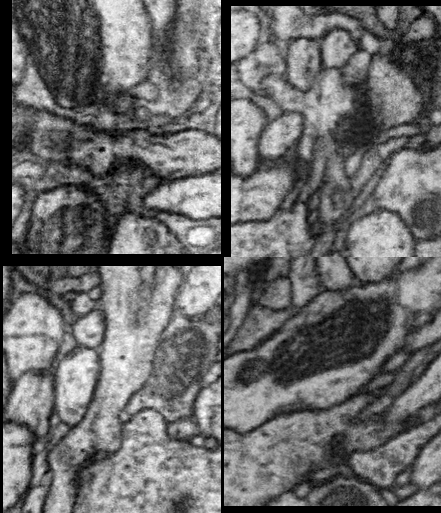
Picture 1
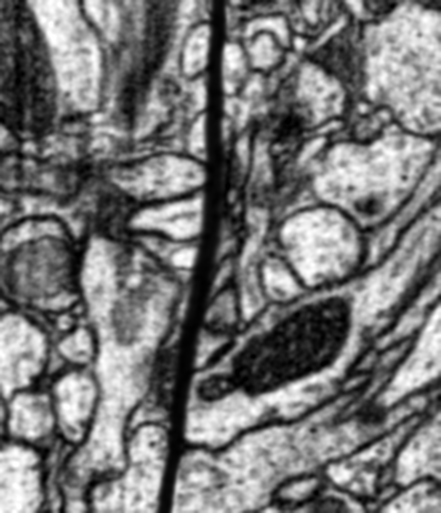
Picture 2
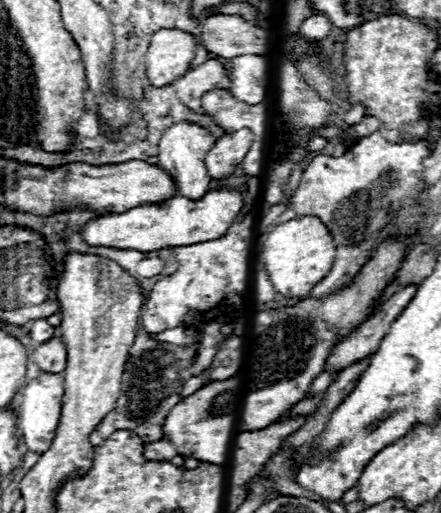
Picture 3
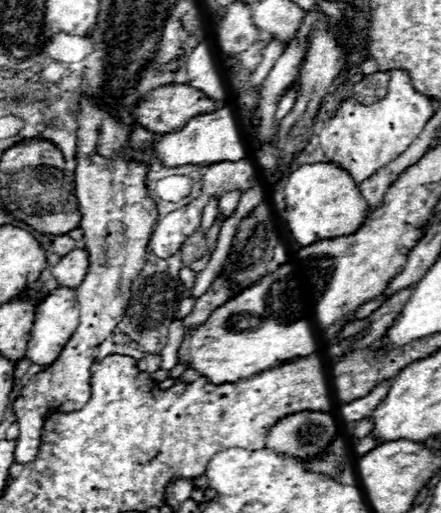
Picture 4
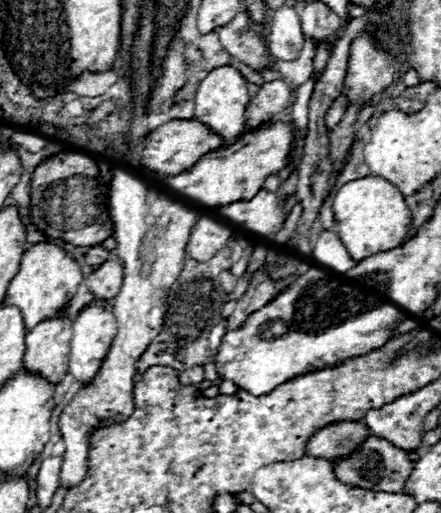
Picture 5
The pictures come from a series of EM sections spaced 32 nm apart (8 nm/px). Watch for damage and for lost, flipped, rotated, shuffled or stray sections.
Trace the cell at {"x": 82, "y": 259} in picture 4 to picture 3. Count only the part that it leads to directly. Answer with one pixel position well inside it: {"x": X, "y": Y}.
{"x": 51, "y": 358}

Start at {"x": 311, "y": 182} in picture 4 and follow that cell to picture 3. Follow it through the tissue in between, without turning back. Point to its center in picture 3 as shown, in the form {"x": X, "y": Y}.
{"x": 301, "y": 255}

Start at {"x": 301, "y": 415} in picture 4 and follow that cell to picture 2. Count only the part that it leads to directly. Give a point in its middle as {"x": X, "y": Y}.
{"x": 296, "y": 491}

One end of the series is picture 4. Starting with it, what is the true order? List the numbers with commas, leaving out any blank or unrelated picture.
4, 5, 2, 1, 3

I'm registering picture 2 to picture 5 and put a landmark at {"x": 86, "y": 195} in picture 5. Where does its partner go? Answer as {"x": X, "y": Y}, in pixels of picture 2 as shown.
{"x": 56, "y": 259}

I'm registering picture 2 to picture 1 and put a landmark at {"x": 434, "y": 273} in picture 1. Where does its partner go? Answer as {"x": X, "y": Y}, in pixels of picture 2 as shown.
{"x": 390, "y": 276}

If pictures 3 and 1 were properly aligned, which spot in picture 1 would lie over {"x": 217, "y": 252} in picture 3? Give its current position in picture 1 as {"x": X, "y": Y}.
{"x": 259, "y": 234}

